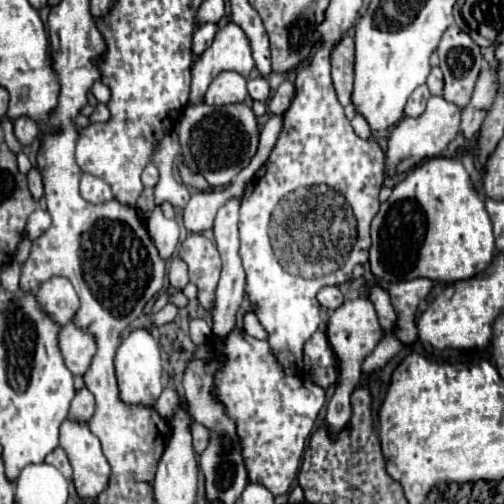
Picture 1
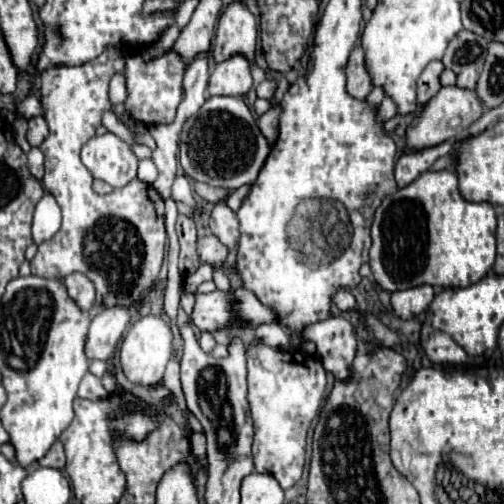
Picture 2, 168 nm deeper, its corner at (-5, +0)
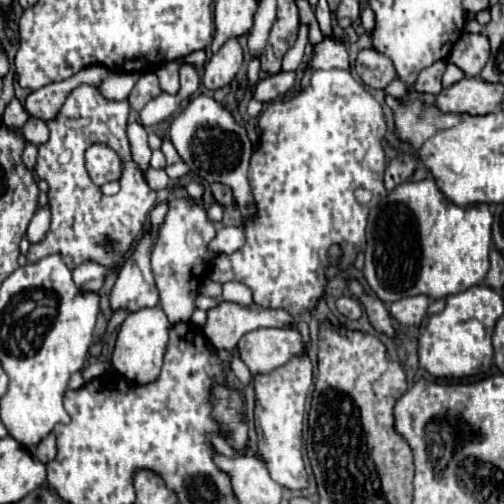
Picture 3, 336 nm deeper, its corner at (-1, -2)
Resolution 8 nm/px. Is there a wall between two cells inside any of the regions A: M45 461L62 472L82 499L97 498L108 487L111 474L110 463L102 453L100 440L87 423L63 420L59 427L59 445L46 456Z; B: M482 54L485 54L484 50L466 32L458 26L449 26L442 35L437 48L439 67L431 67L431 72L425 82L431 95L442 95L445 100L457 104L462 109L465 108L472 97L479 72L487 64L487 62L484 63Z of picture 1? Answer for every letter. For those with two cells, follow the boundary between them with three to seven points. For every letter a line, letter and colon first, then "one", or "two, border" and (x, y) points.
A: two, border (59, 445), (71, 467), (70, 481)
B: two, border (440, 67), (444, 82), (442, 94)

